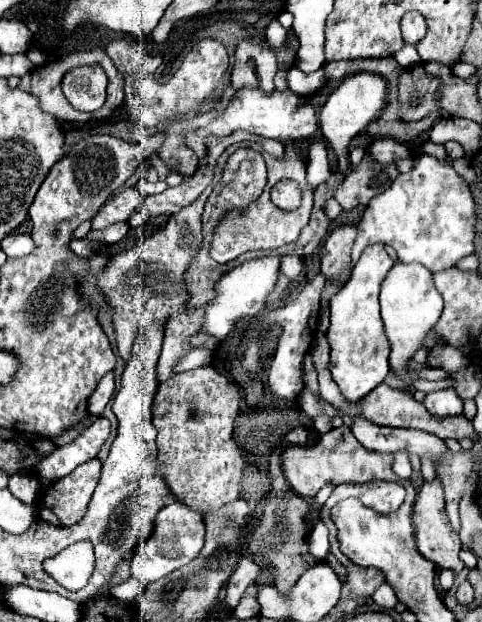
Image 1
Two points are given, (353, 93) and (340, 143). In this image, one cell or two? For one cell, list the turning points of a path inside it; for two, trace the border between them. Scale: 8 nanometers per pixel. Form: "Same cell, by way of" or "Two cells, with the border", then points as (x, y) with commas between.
Same cell, by way of (332, 118)

